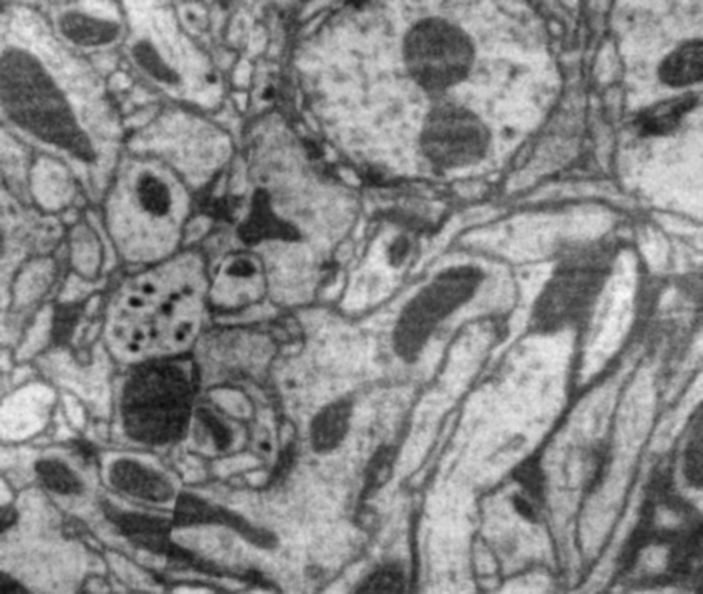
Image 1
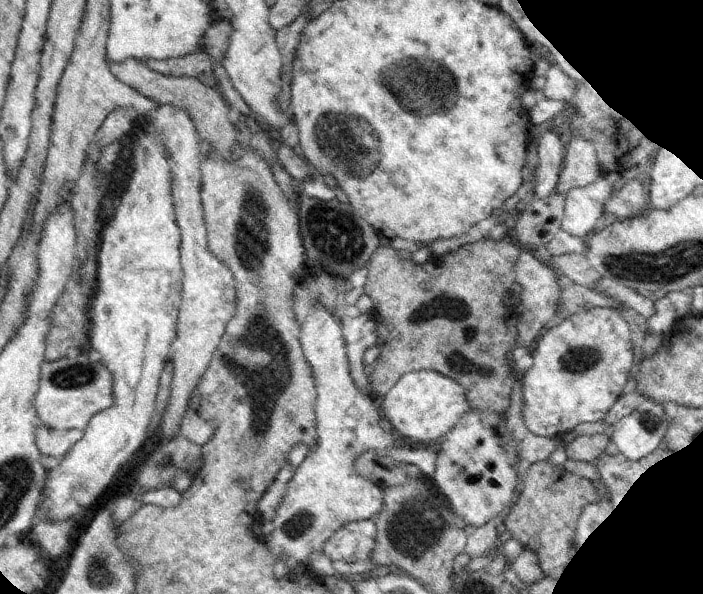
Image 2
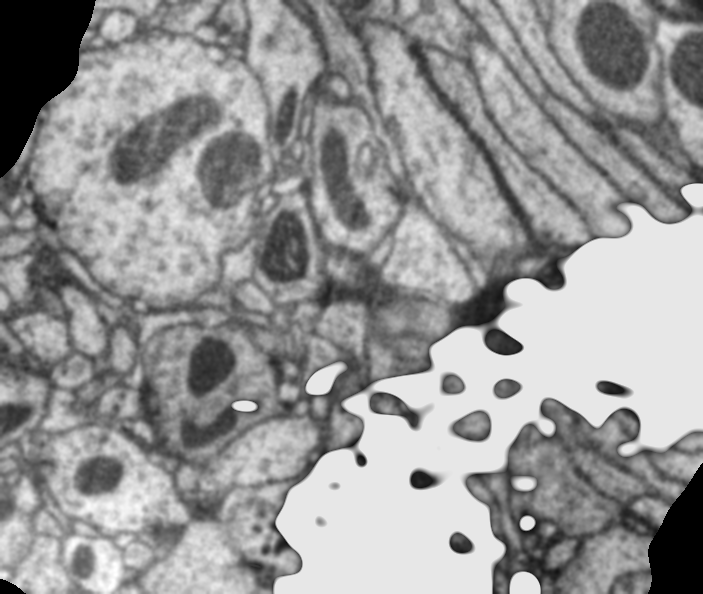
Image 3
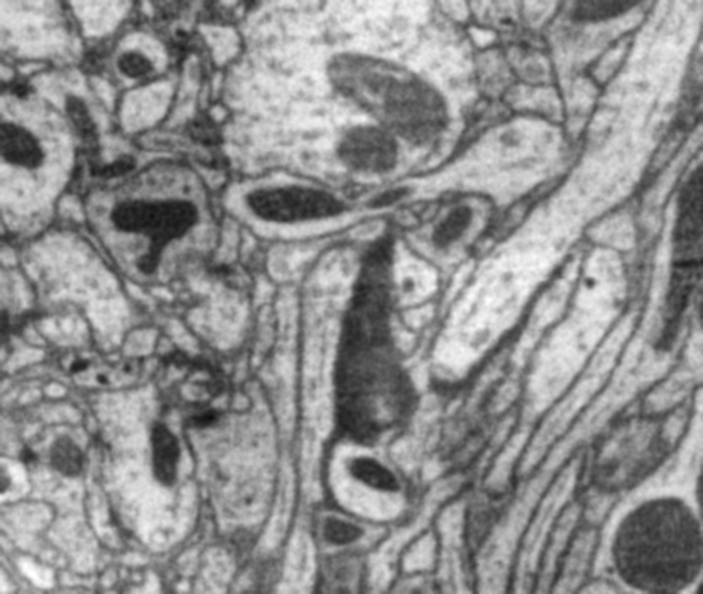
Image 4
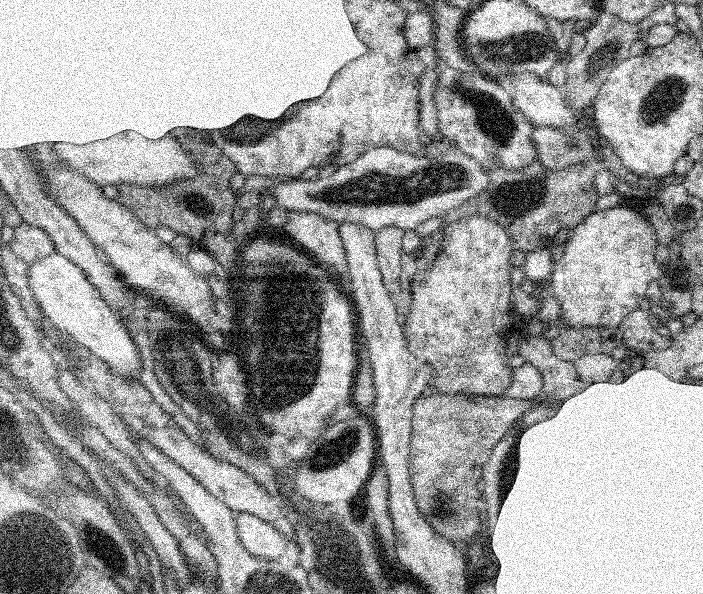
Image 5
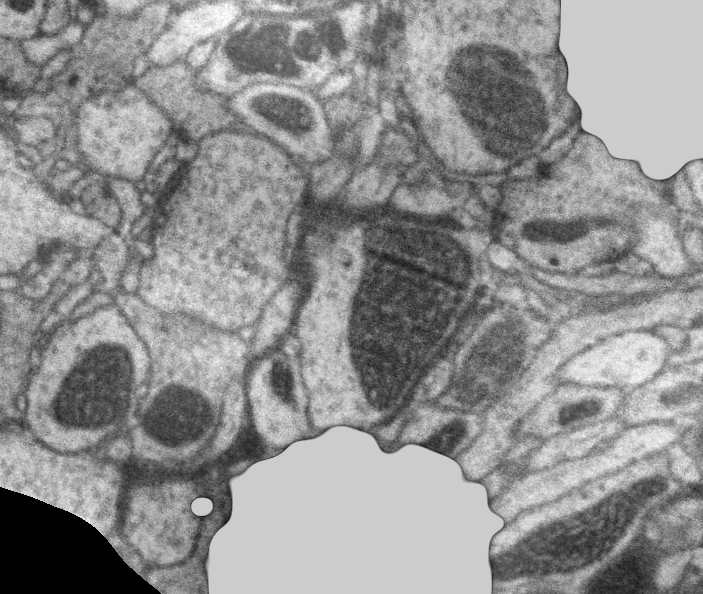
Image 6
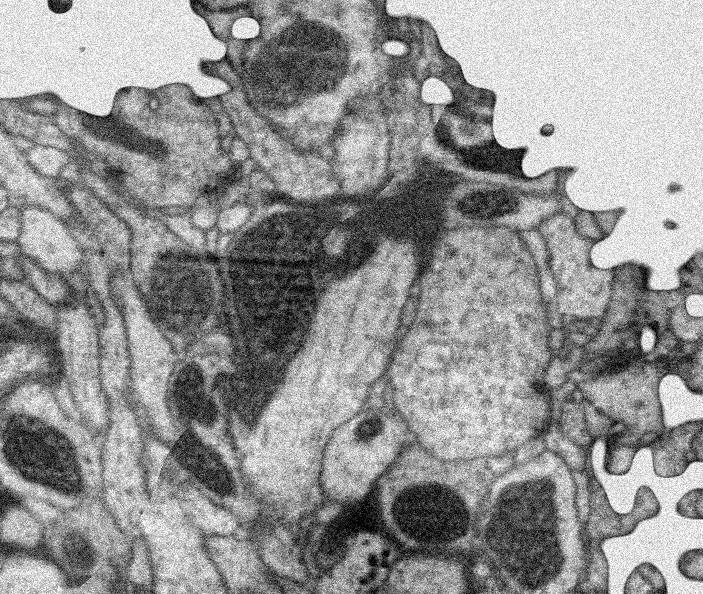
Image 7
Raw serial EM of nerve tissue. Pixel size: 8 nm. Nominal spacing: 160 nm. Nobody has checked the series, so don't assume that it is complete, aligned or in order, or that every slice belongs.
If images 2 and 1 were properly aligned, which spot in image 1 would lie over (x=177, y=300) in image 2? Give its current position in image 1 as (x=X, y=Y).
(x=486, y=370)

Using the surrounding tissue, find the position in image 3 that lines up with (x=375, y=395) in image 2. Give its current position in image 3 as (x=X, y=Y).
(x=317, y=414)

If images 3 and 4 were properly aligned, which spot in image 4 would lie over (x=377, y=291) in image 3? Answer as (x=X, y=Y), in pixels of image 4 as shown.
(x=318, y=342)

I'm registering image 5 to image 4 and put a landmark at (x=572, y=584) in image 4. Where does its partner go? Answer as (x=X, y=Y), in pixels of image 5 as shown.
(x=120, y=590)

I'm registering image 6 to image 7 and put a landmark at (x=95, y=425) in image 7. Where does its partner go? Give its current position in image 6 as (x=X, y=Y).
(x=530, y=495)

